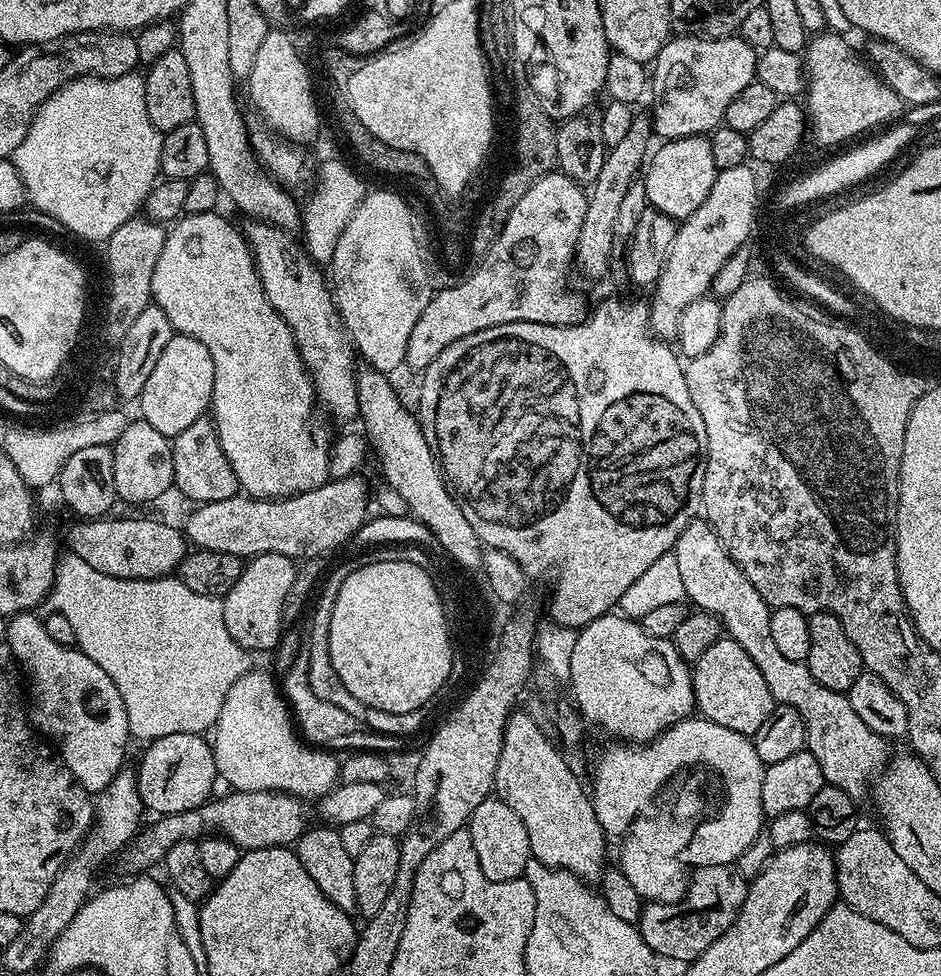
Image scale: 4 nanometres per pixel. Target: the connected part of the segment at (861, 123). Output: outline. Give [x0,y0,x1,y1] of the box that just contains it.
[806,30,906,144]

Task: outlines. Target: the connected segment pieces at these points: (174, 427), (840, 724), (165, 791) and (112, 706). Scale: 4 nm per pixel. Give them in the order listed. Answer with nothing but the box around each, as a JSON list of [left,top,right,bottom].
[[138,341,216,438],[672,518,890,798],[142,732,218,814],[7,611,130,792]]

